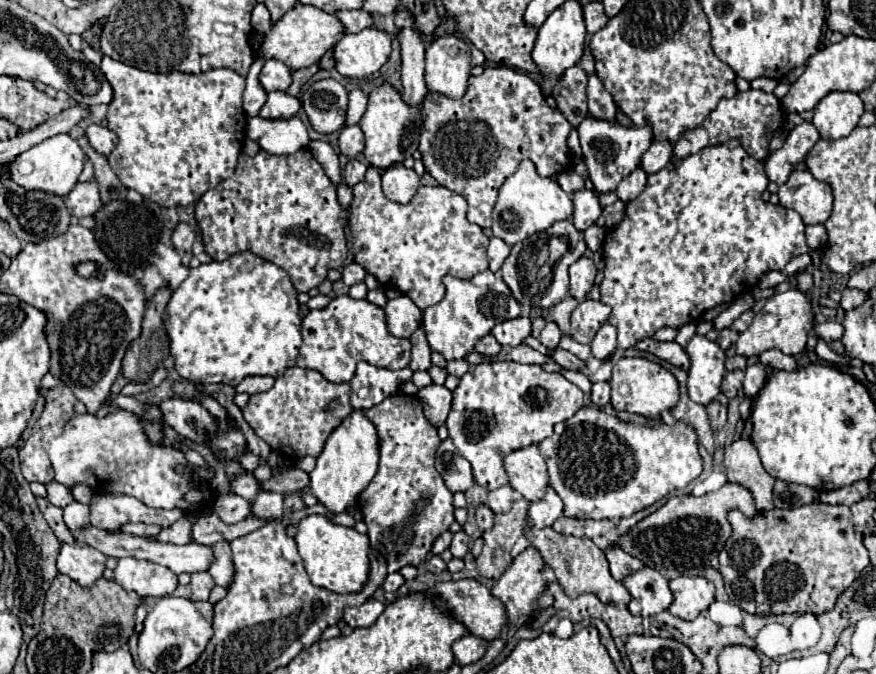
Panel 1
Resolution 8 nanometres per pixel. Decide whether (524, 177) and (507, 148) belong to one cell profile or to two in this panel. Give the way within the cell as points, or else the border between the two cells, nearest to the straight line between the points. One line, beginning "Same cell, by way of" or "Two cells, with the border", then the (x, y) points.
Two cells, with the border (495, 204), (498, 189), (510, 175), (516, 172), (518, 165), (524, 159), (530, 159), (531, 162), (534, 162), (538, 173), (542, 177), (556, 178)

